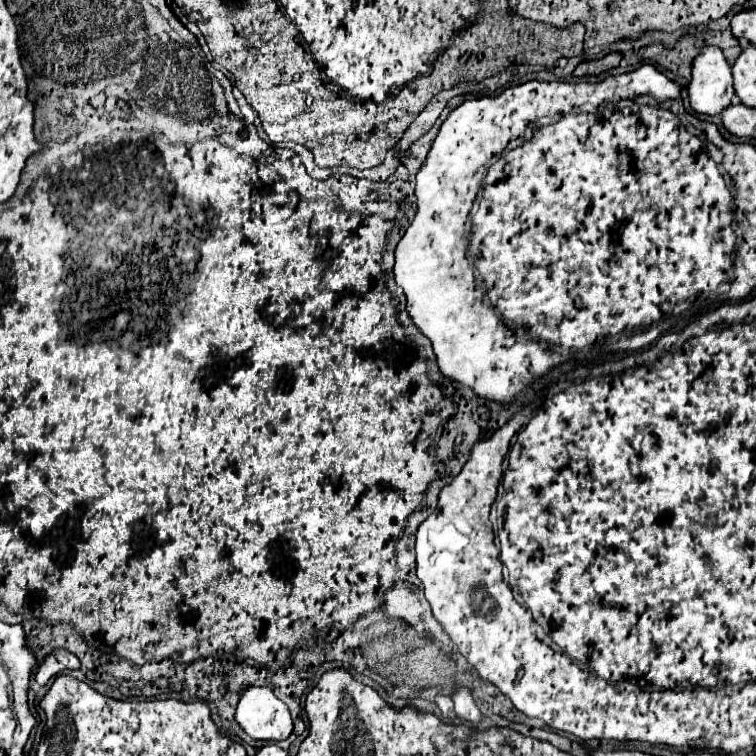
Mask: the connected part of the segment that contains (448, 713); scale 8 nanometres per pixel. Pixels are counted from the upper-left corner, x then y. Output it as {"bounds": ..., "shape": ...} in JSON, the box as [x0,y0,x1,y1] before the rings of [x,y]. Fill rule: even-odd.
{"bounds":[436,696,456,718],"shape":[[[438,696],[436,698],[436,704],[438,704],[438,708],[440,708],[440,712],[442,712],[442,716],[446,716],[446,718],[456,718],[456,712],[454,712],[454,704],[452,704],[452,698],[450,696]]]}

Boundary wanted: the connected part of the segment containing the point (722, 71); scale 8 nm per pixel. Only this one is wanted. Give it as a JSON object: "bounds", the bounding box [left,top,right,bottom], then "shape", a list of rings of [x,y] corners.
{"bounds":[690,46,734,116],"shape":[[[706,46],[692,66],[690,106],[702,116],[720,116],[734,100],[732,70],[720,48]]]}

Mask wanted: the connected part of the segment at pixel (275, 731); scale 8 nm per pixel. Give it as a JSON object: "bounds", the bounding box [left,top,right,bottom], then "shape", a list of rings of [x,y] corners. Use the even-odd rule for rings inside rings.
{"bounds":[236,688,294,742],"shape":[[[246,688],[236,708],[236,720],[254,740],[278,742],[286,740],[294,730],[288,706],[276,698],[272,688]]]}

